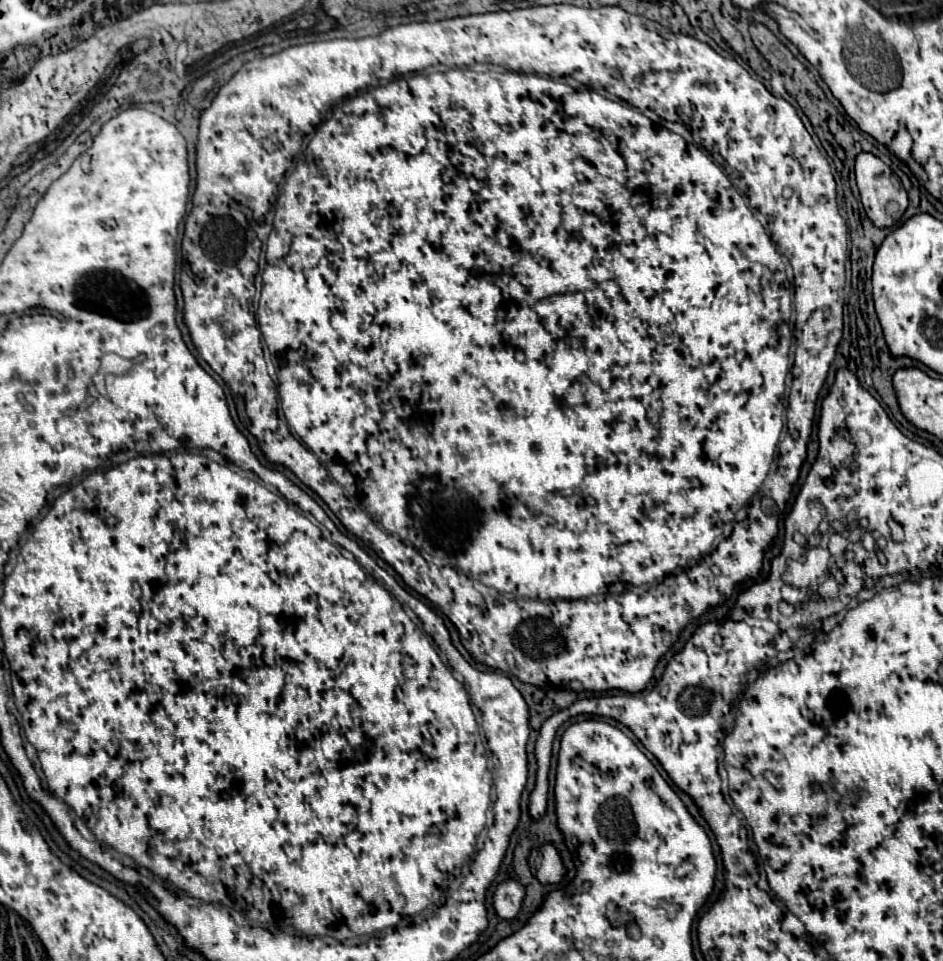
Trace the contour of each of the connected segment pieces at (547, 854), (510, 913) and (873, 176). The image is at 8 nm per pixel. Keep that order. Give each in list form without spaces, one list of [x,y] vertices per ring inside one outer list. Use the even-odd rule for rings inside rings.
[[[543,845],[543,847],[539,847],[539,853],[541,853],[541,863],[537,867],[533,867],[535,877],[541,883],[559,883],[563,879],[565,867],[557,855],[557,849],[551,845]]]
[[[507,879],[497,885],[493,893],[493,909],[501,919],[513,919],[525,897],[523,885],[517,885],[517,879]]]
[[[859,153],[857,155],[855,177],[857,177],[857,187],[859,187],[859,193],[861,193],[863,209],[865,209],[867,217],[873,221],[873,225],[879,227],[879,229],[895,225],[903,217],[903,213],[909,205],[907,191],[903,189],[899,177],[881,159],[877,159],[871,153]]]

